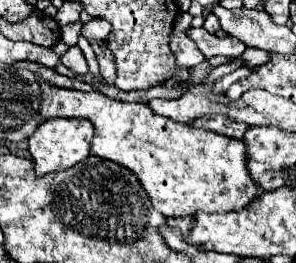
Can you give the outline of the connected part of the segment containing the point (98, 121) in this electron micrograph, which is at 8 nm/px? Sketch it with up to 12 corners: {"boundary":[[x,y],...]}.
{"boundary":[[43,78],[39,116],[87,118],[91,152],[163,216],[263,190],[241,140]]}

